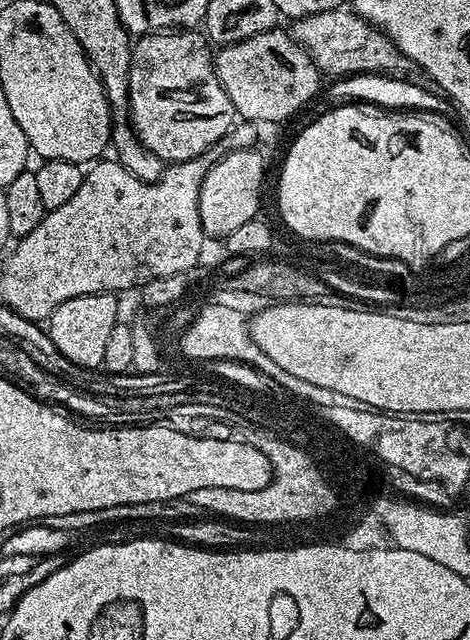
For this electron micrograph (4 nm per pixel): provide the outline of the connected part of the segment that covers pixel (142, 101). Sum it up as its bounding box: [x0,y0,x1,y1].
[128,31,237,163]

